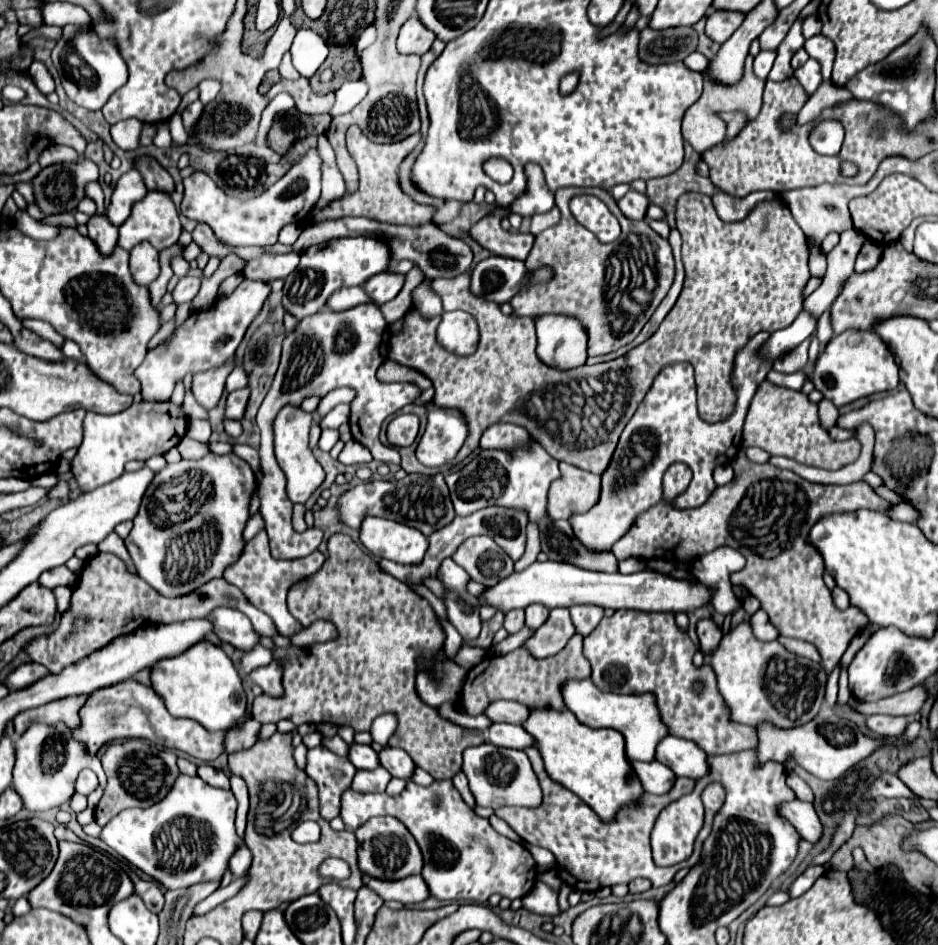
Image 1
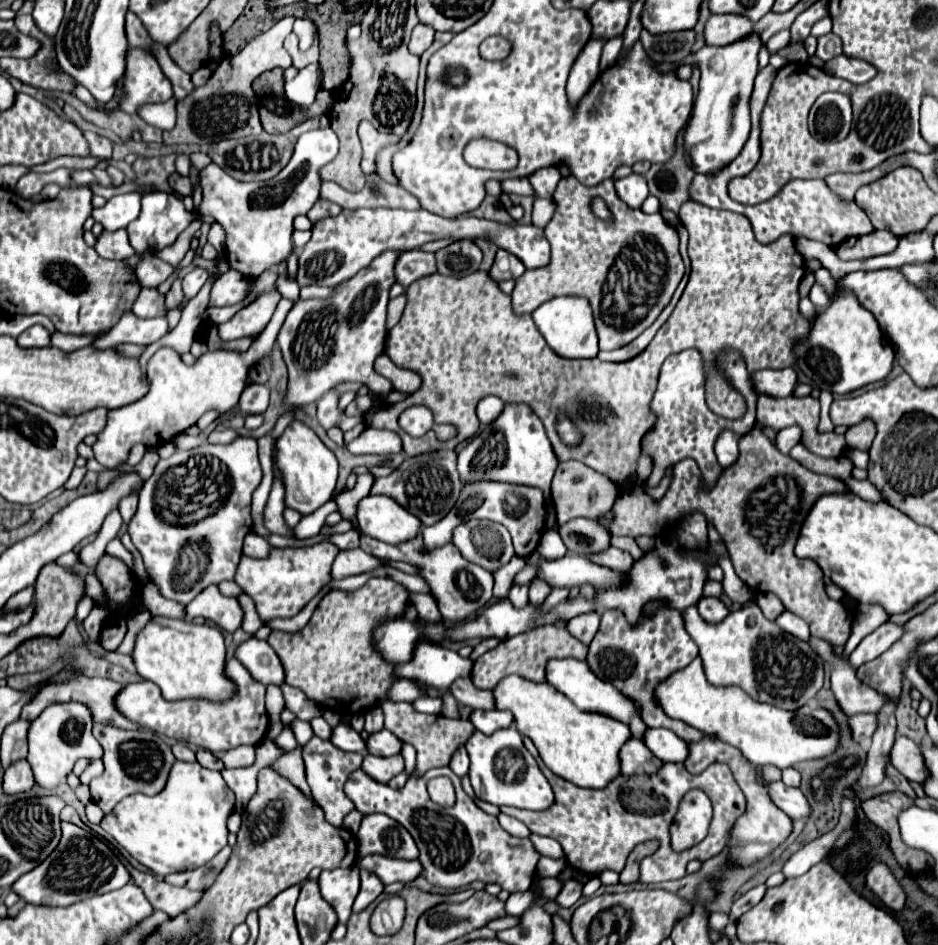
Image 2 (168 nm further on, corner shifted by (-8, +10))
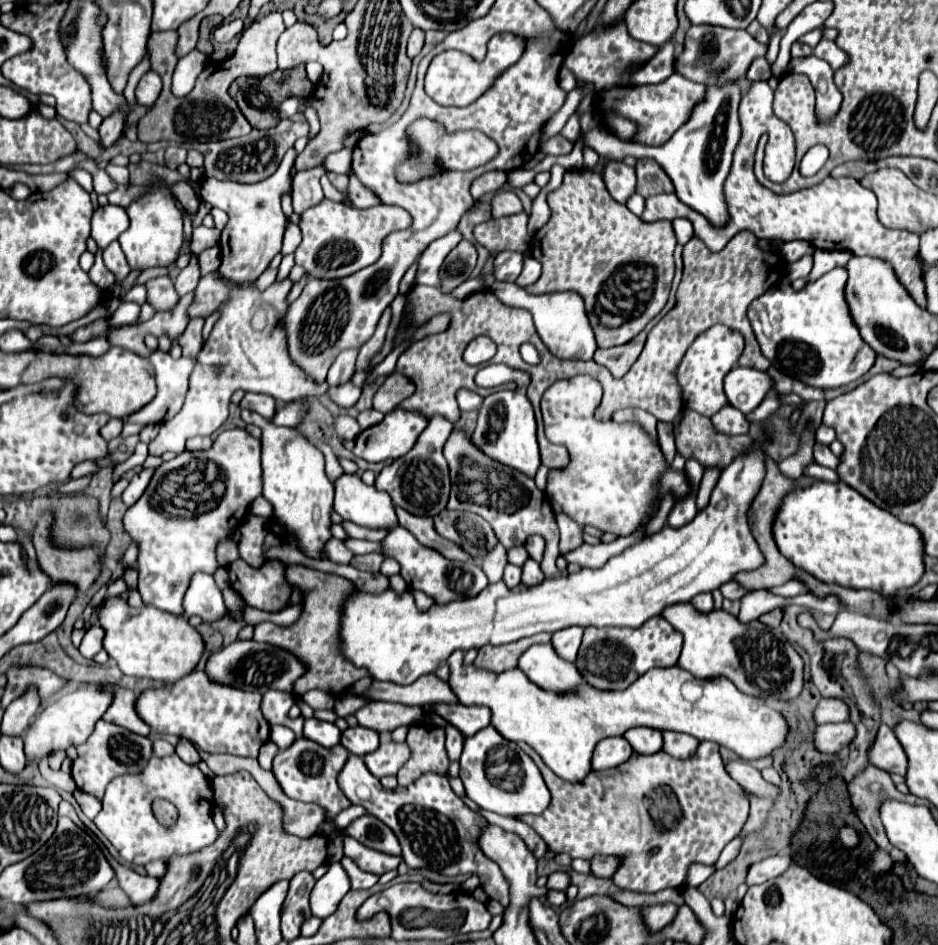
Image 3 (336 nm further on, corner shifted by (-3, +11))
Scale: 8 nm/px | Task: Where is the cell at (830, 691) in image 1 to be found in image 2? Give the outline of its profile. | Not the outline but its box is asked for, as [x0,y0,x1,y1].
[844,604,888,656]

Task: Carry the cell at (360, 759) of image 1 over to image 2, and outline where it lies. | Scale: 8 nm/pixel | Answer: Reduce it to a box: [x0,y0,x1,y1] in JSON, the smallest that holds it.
[330,726,366,754]

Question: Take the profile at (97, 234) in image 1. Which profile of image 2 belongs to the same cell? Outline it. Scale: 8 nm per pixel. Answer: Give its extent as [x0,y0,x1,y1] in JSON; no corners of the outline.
[96,230,134,260]

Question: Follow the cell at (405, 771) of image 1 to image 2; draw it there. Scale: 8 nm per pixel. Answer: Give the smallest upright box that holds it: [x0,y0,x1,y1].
[366,730,402,756]

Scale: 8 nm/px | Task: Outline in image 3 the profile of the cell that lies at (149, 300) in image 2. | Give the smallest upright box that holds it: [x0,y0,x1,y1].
[107,303,139,325]

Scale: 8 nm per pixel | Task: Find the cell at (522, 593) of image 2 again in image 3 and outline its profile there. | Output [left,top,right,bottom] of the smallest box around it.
[503,565,521,587]

